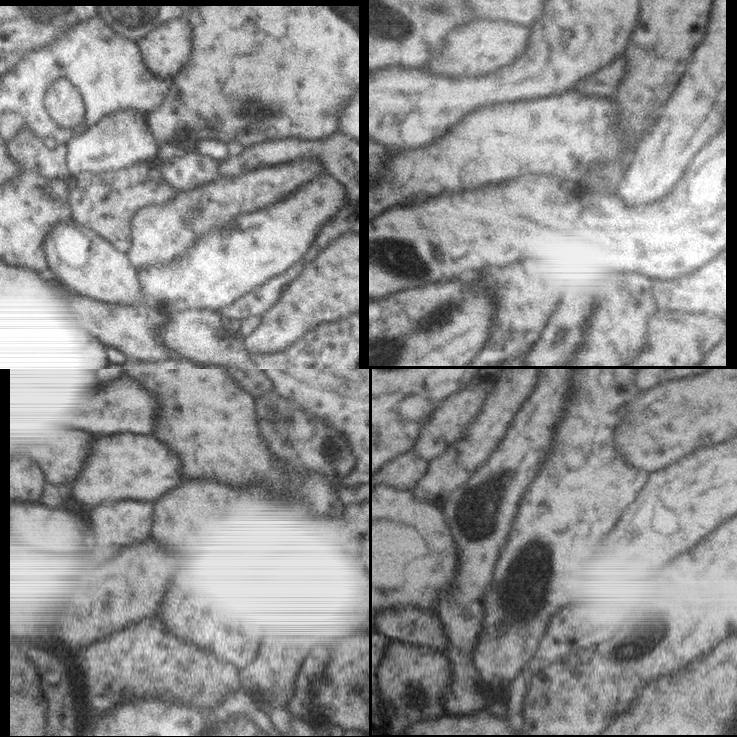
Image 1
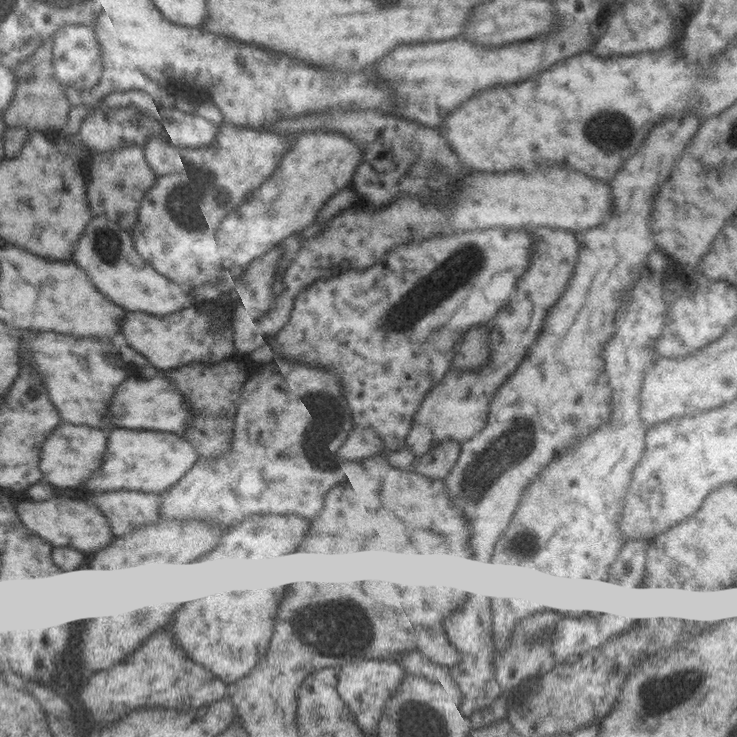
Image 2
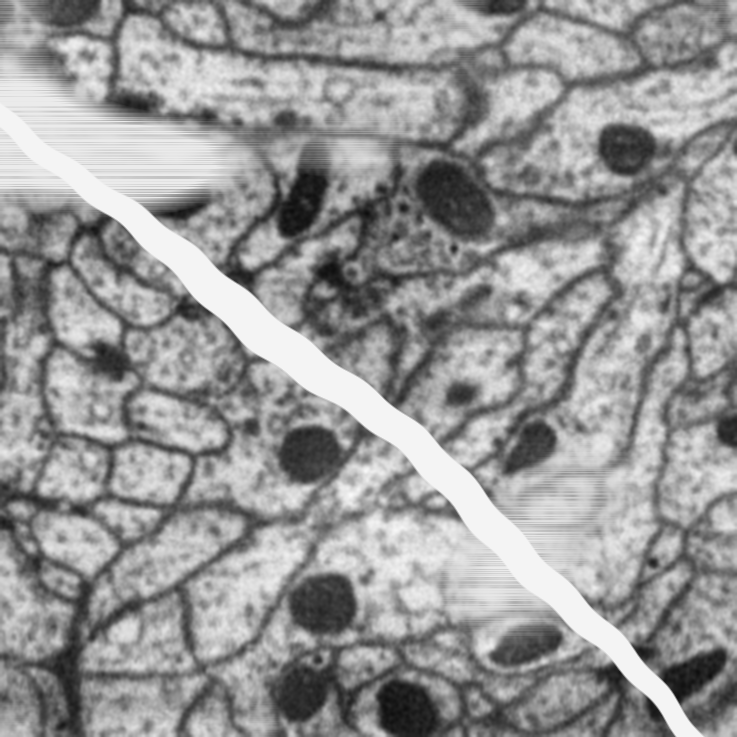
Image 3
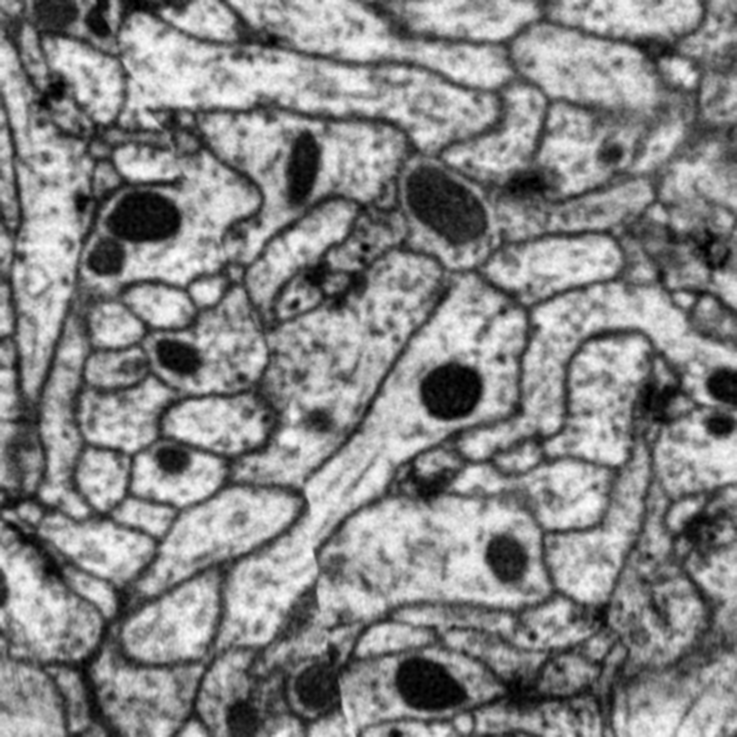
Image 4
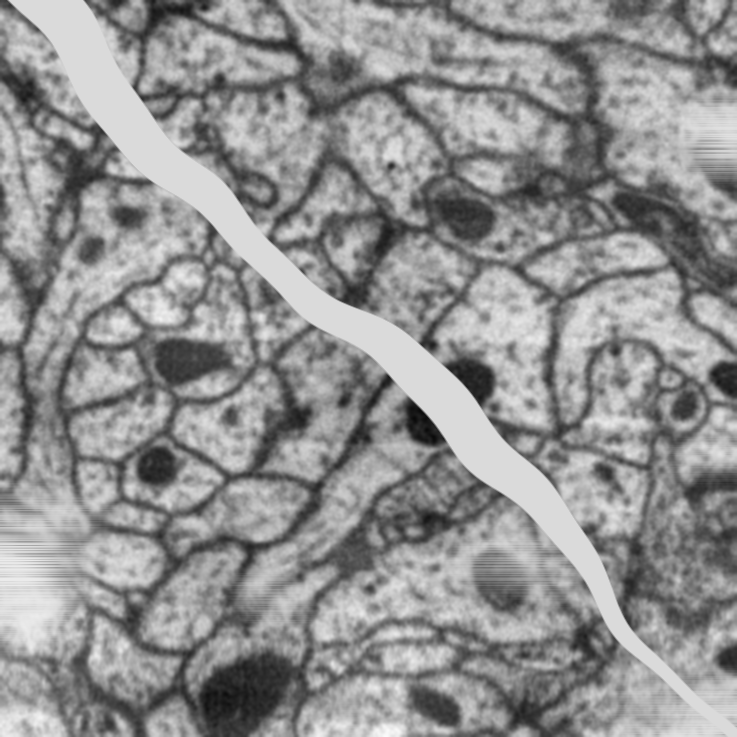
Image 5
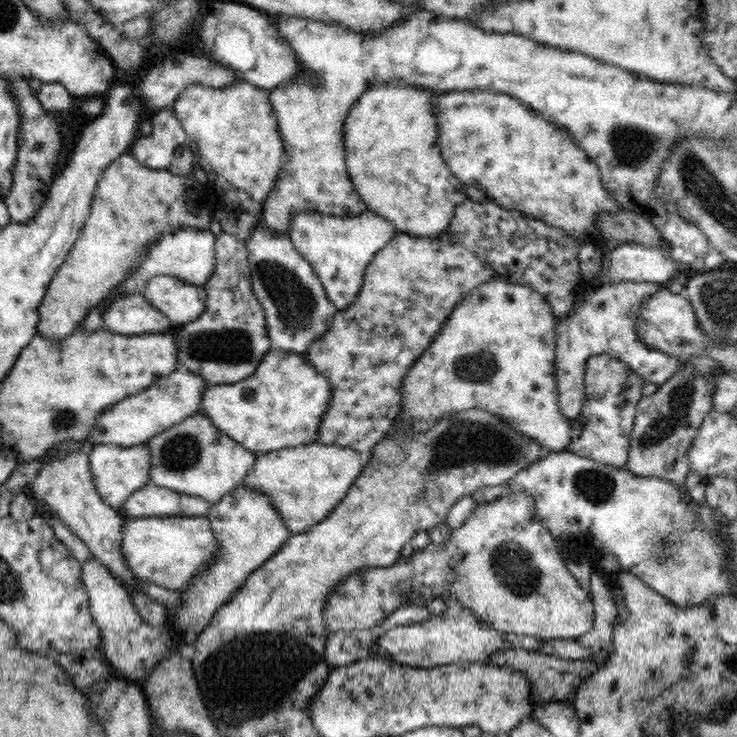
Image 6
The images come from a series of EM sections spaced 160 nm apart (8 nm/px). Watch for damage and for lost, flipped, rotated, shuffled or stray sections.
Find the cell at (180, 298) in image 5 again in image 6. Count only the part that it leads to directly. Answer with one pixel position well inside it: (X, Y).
(186, 254)

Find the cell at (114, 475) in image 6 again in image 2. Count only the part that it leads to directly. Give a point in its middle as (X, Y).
(71, 453)

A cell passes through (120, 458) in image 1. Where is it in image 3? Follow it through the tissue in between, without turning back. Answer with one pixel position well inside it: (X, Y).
(140, 472)

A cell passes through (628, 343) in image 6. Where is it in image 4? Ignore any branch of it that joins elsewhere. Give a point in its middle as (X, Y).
(713, 374)

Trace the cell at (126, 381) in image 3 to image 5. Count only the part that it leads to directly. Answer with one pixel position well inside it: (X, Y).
(110, 433)

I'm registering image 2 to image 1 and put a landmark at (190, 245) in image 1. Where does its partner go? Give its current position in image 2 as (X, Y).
(206, 241)

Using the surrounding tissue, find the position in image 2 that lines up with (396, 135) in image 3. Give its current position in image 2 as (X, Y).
(380, 117)

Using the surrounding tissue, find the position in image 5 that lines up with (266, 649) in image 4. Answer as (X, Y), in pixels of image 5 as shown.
(254, 647)

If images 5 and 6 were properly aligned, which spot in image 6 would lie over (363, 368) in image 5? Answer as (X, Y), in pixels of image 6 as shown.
(379, 352)

